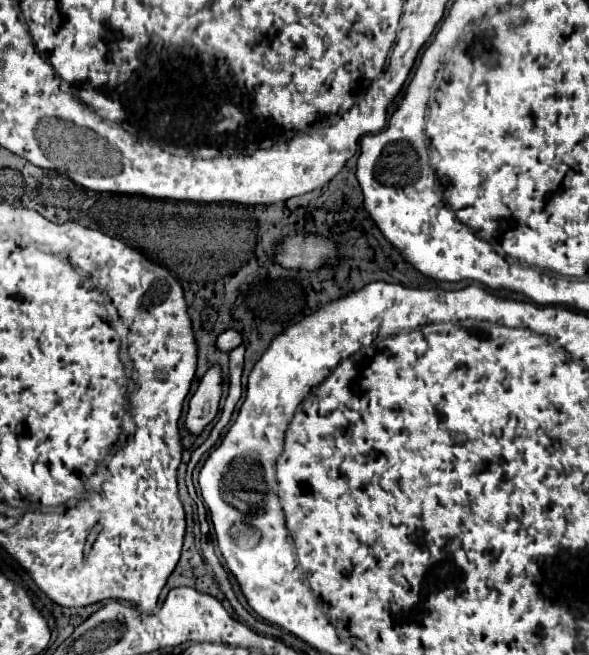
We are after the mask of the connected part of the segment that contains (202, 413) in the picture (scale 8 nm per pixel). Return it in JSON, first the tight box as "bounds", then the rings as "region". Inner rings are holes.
{"bounds":[186,364,222,434],"region":[[[218,364],[210,366],[200,378],[198,390],[190,398],[190,408],[186,416],[186,428],[192,434],[200,434],[206,424],[210,424],[218,412],[222,396],[222,368]]]}

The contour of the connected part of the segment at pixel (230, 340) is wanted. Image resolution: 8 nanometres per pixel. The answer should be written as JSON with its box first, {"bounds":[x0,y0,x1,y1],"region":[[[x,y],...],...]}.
{"bounds":[218,330,242,352],"region":[[[226,330],[226,332],[222,332],[218,336],[218,348],[222,352],[230,352],[230,350],[234,350],[240,344],[242,344],[242,334],[238,330]]]}

